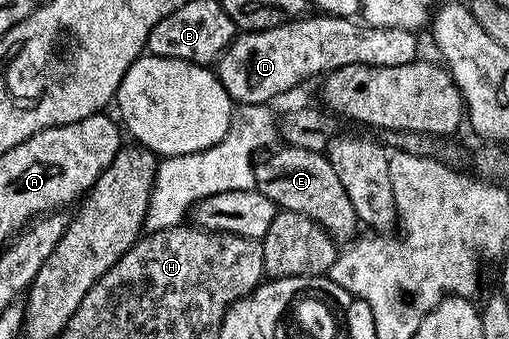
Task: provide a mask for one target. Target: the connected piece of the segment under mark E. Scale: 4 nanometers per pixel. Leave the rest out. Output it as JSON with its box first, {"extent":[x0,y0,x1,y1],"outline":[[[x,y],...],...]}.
{"extent":[255,144,356,242],"outline":[[[283,144],[281,148],[270,151],[275,153],[267,152],[263,161],[262,158],[255,160],[255,186],[261,193],[268,195],[268,199],[272,199],[272,203],[276,203],[279,210],[287,209],[308,215],[316,224],[322,226],[335,242],[349,242],[355,236],[353,233],[354,225],[356,226],[352,199],[348,199],[348,191],[344,191],[344,186],[336,176],[336,171],[332,171],[332,163],[325,153],[287,144]]]}

